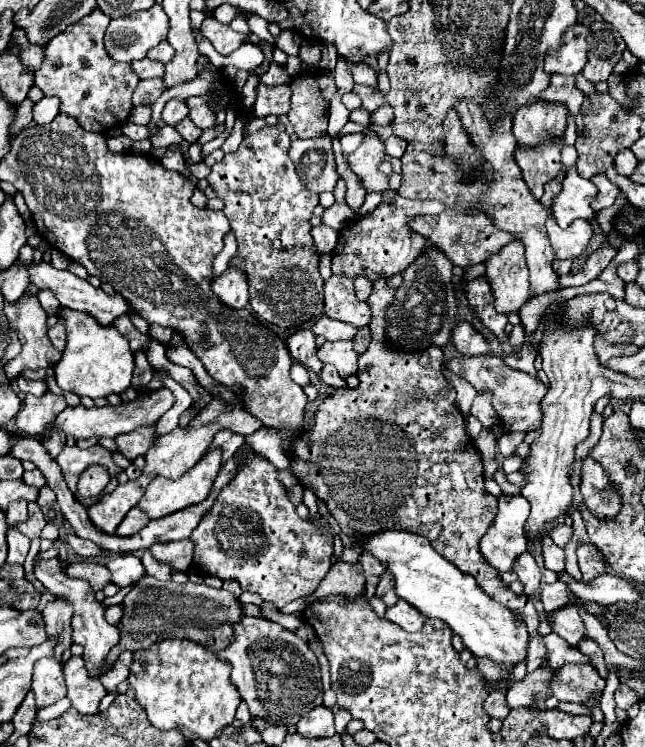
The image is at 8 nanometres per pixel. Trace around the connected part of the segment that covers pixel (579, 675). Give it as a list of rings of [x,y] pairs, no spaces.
[[[587,663],[587,665],[563,665],[555,671],[551,681],[553,695],[559,701],[579,703],[583,707],[599,707],[601,695],[605,689],[605,679]]]

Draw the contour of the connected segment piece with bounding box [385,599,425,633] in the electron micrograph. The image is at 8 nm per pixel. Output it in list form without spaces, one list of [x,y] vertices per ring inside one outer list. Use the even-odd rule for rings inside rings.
[[[399,599],[393,607],[385,611],[385,619],[399,625],[401,629],[409,633],[421,629],[425,623],[425,615],[421,615],[419,611],[413,611],[413,607],[409,607],[409,603],[405,603],[403,599]]]

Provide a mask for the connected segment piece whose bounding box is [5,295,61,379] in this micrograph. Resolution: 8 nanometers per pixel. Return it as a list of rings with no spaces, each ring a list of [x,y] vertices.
[[[23,295],[17,303],[5,303],[5,313],[7,313],[9,323],[17,329],[19,341],[23,345],[23,351],[11,363],[5,365],[5,373],[9,379],[17,379],[21,375],[21,371],[25,371],[25,369],[47,369],[47,367],[59,363],[61,353],[51,345],[51,341],[47,337],[47,325],[45,325],[47,313],[43,311],[37,297]]]

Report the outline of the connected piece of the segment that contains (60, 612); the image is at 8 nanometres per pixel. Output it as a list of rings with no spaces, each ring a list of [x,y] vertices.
[[[55,599],[43,609],[43,623],[47,635],[57,635],[55,659],[61,663],[61,653],[65,647],[71,647],[71,617],[73,607],[65,599]]]

